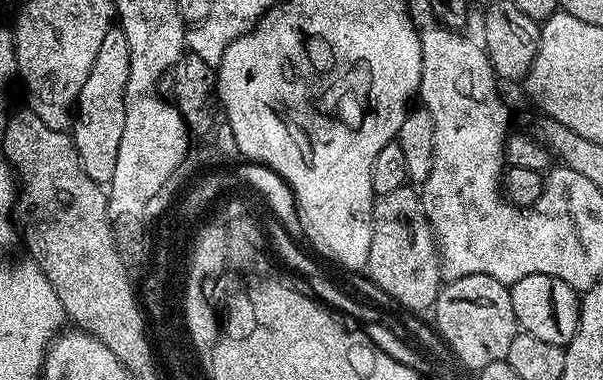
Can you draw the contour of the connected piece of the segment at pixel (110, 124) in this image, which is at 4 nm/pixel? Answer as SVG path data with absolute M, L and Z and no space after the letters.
M112 27L100 43L96 63L88 71L88 80L78 96L76 116L72 122L74 146L84 171L99 183L108 183L116 171L120 139L124 139L124 91L128 87L130 48L121 27Z

